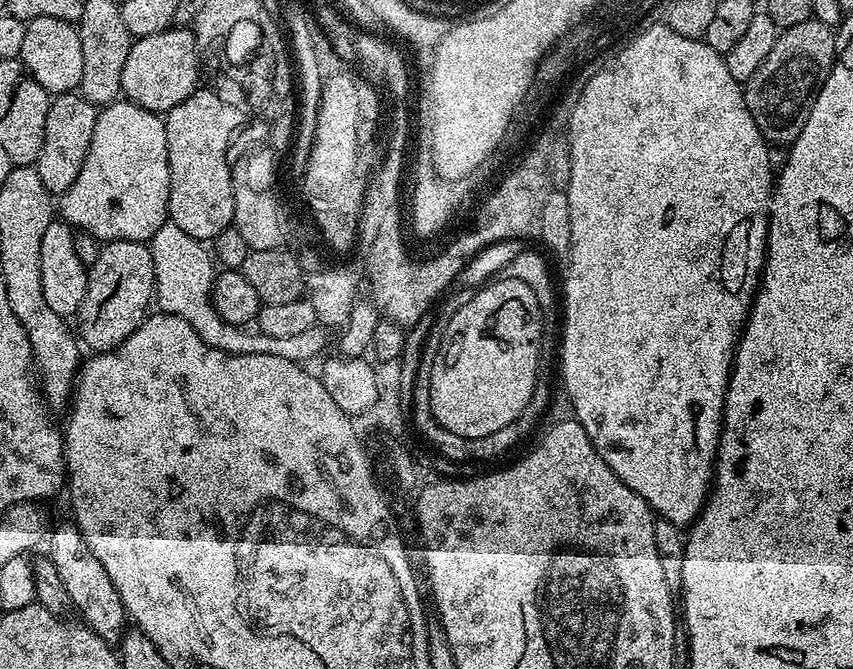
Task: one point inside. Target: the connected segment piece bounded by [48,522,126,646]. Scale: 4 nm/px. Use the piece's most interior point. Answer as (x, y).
(86, 585)

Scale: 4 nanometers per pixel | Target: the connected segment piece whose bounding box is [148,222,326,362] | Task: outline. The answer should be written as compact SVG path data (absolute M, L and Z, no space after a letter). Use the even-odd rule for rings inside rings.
M171 222L163 224L152 236L148 245L154 258L156 278L154 296L157 305L161 306L159 309L165 315L180 317L190 322L209 348L233 352L236 356L274 354L278 358L297 362L305 362L324 350L321 341L326 337L326 332L320 329L320 326L309 328L304 333L291 335L288 338L272 338L264 336L257 330L245 330L241 325L223 320L212 304L213 259L201 241L186 234L177 224Z

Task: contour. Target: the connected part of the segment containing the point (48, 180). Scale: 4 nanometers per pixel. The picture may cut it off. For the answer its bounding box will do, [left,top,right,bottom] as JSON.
[34,91,97,194]

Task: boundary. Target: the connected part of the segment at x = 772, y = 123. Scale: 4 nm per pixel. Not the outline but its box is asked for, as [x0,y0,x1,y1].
[743,19,836,146]

